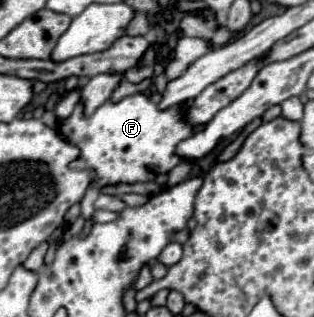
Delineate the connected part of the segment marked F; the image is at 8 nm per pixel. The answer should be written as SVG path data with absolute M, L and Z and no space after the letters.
M136 93L124 97L118 103L106 101L92 115L86 115L84 105L78 103L70 117L58 119L56 127L66 143L80 149L78 159L74 159L70 167L94 171L90 185L94 185L96 189L102 189L106 185L132 185L152 181L156 173L166 175L172 167L182 163L182 157L176 155L176 145L182 139L192 137L194 127L186 121L186 103L160 109L160 101L160 93Z

